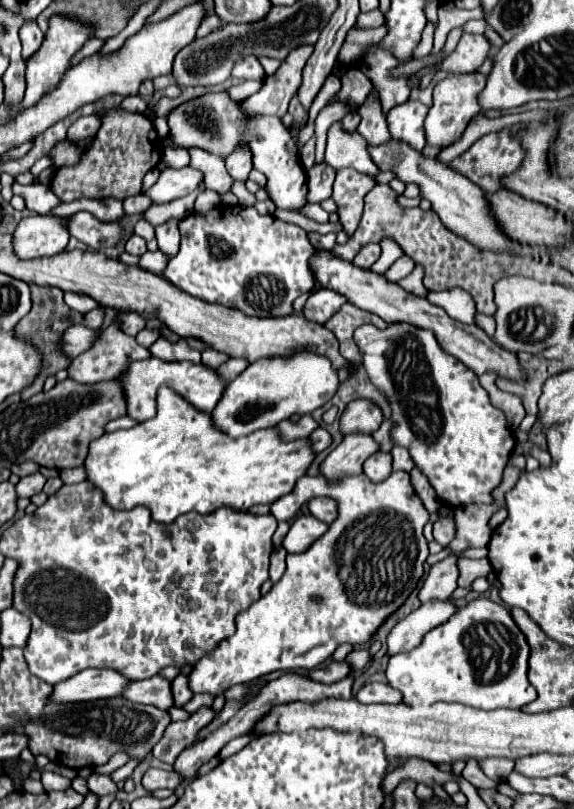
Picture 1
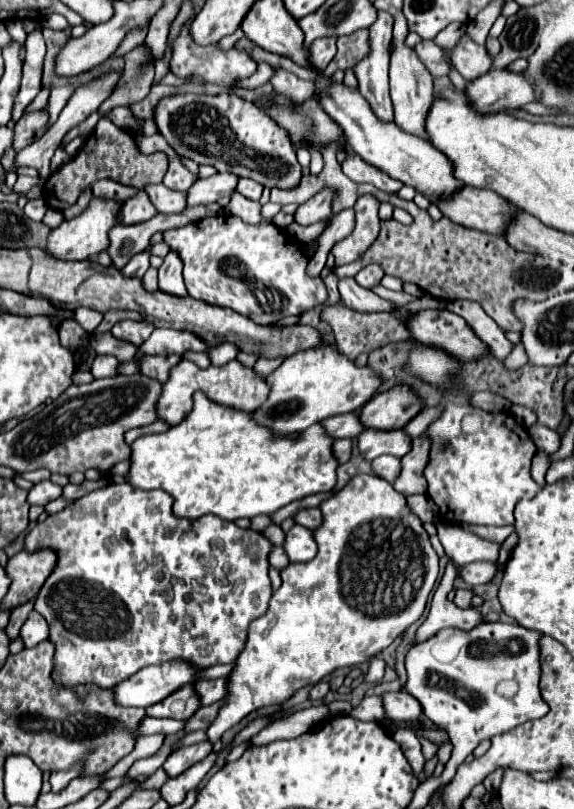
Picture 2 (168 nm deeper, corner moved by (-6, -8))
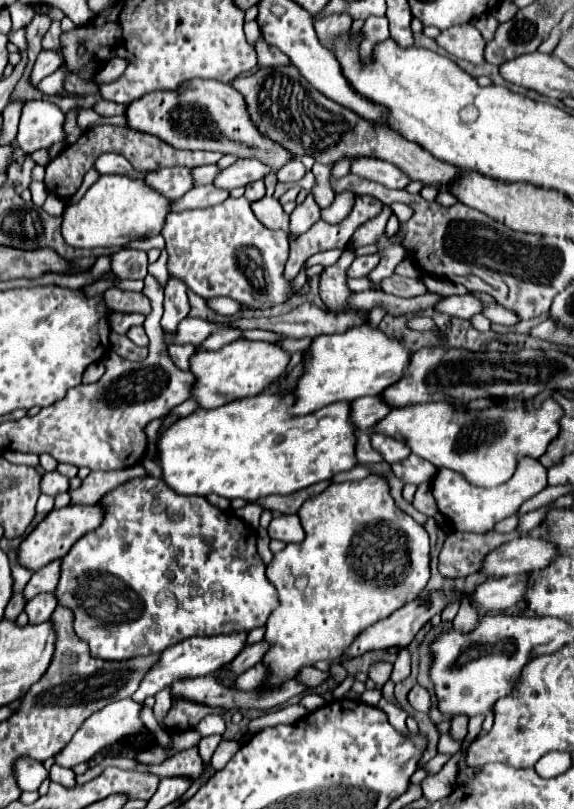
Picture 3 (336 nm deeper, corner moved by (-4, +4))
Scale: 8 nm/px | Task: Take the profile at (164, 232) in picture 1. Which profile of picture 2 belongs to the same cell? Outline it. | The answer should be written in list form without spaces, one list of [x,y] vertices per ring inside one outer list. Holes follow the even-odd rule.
[[[169,252],[159,268],[159,290],[171,296],[187,296],[185,282],[181,276],[181,258],[175,252]]]

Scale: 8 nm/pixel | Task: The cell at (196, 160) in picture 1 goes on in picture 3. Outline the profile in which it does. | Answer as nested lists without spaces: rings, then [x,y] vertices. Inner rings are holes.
[[[265,196],[261,200],[255,200],[251,202],[251,210],[259,218],[259,222],[263,222],[263,226],[271,230],[289,232],[289,214],[281,208],[281,204],[275,198]]]

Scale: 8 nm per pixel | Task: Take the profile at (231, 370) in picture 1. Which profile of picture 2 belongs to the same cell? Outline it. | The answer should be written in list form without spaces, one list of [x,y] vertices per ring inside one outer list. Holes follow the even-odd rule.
[[[259,358],[257,364],[255,364],[255,370],[261,374],[261,376],[269,376],[269,372],[277,370],[281,364],[283,364],[285,358]]]

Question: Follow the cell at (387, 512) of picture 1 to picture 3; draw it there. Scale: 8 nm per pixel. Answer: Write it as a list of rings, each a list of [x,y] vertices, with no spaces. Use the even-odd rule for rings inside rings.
[[[369,474],[367,478],[359,480],[359,482],[341,482],[341,484],[331,484],[327,490],[323,490],[317,498],[311,498],[307,500],[307,504],[303,504],[303,508],[297,512],[297,516],[301,518],[301,524],[305,528],[305,540],[301,544],[287,544],[281,552],[277,552],[273,556],[273,560],[269,562],[267,566],[267,578],[275,584],[277,588],[277,594],[279,594],[279,604],[277,608],[273,608],[271,616],[267,618],[267,624],[265,624],[265,636],[263,636],[263,642],[269,644],[267,652],[263,654],[263,660],[261,664],[267,668],[267,676],[263,678],[263,684],[259,686],[259,690],[269,690],[269,688],[279,688],[281,684],[289,682],[293,676],[299,674],[301,668],[305,666],[315,666],[315,662],[319,660],[335,660],[339,658],[349,646],[351,642],[363,632],[367,630],[369,626],[373,626],[375,622],[379,620],[385,620],[389,618],[395,610],[399,610],[401,606],[405,606],[407,602],[415,600],[421,596],[423,588],[427,586],[429,578],[431,578],[431,568],[429,568],[429,534],[423,526],[419,526],[409,514],[401,512],[389,492],[389,484],[385,478],[377,476],[377,474]]]

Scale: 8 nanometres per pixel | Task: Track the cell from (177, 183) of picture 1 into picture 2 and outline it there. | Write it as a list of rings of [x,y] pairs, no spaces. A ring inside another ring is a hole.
[[[215,174],[211,178],[201,178],[189,188],[187,204],[197,206],[197,204],[213,204],[223,196],[231,196],[237,188],[239,176],[233,174]]]

